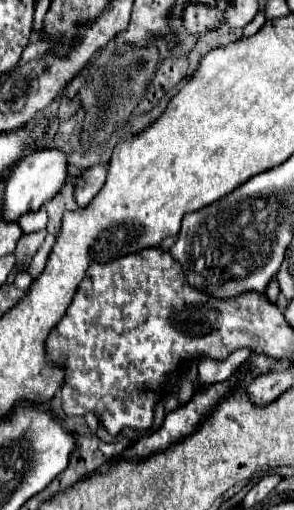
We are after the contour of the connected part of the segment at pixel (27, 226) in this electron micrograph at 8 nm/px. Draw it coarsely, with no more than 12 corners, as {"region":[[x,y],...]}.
{"region":[[46,210],[22,214],[18,224],[24,234],[44,230]]}

